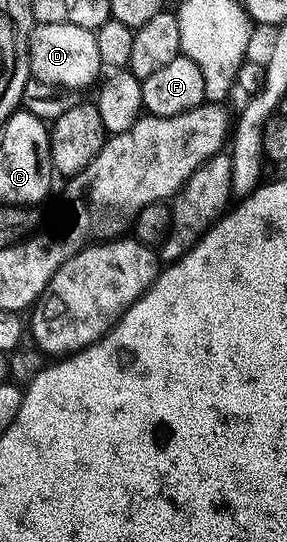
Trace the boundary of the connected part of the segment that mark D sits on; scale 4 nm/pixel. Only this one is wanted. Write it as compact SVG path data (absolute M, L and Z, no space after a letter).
M75 23L34 24L29 35L29 71L32 80L57 85L60 89L80 91L84 85L96 82L102 76L103 66L94 30L75 27Z

